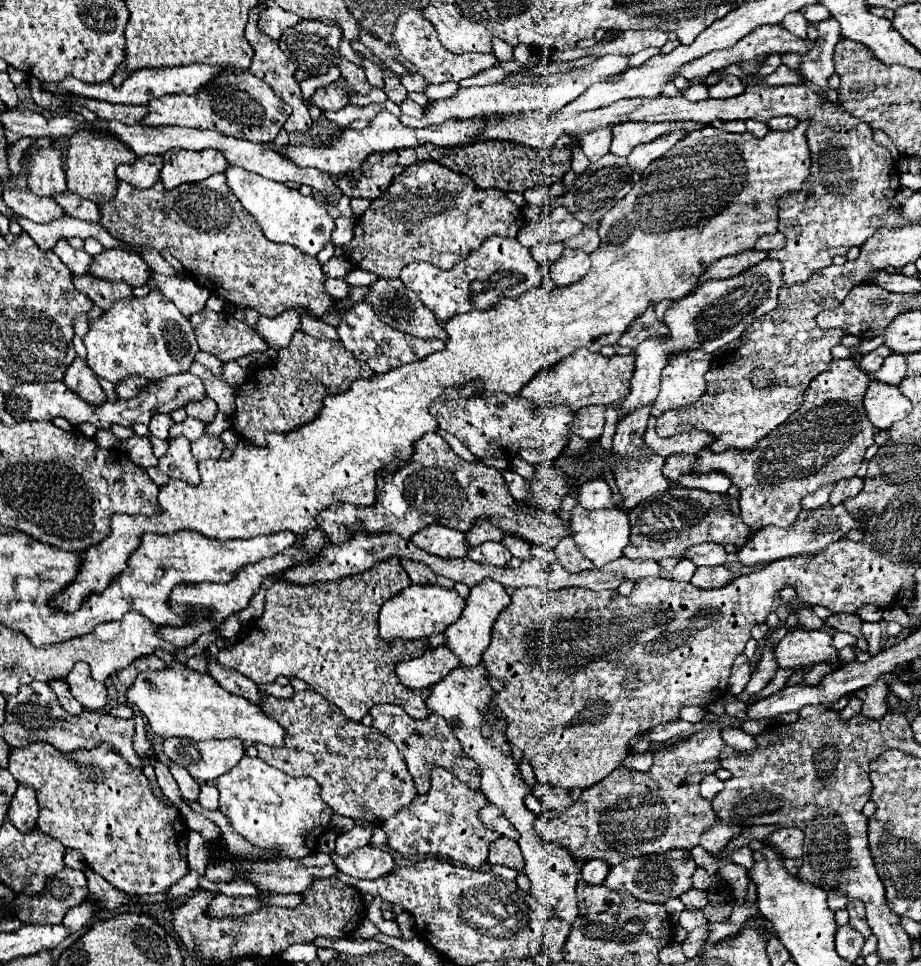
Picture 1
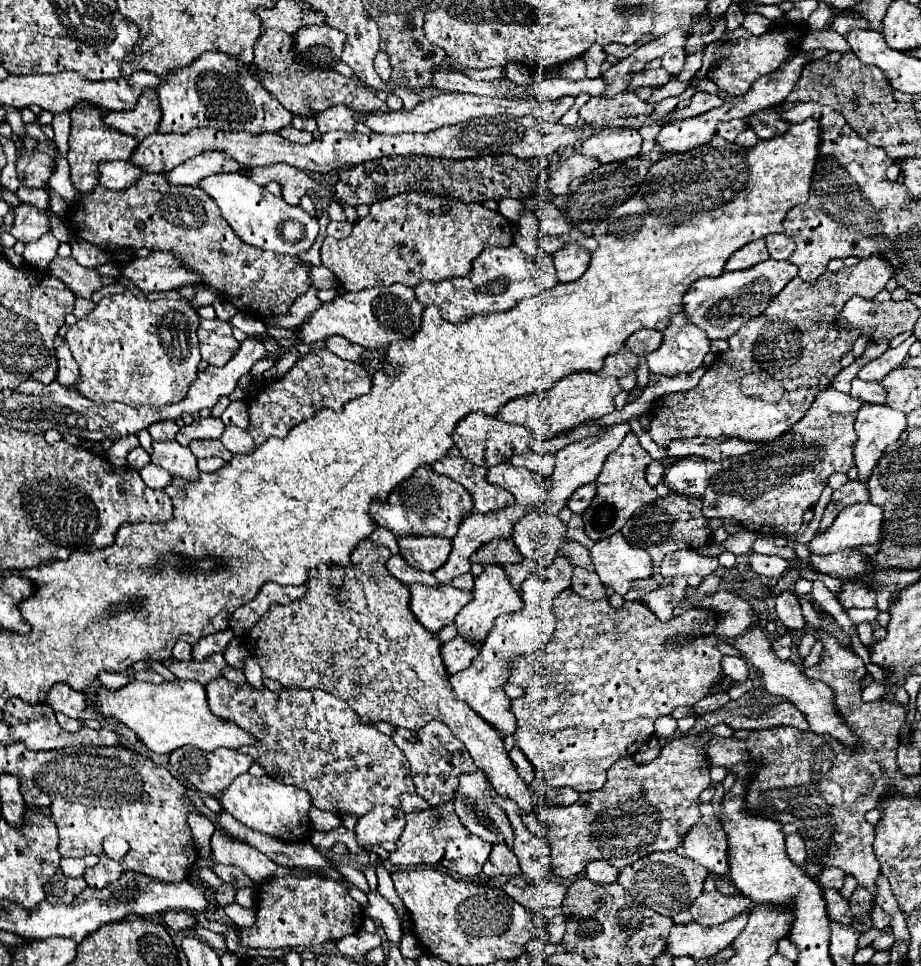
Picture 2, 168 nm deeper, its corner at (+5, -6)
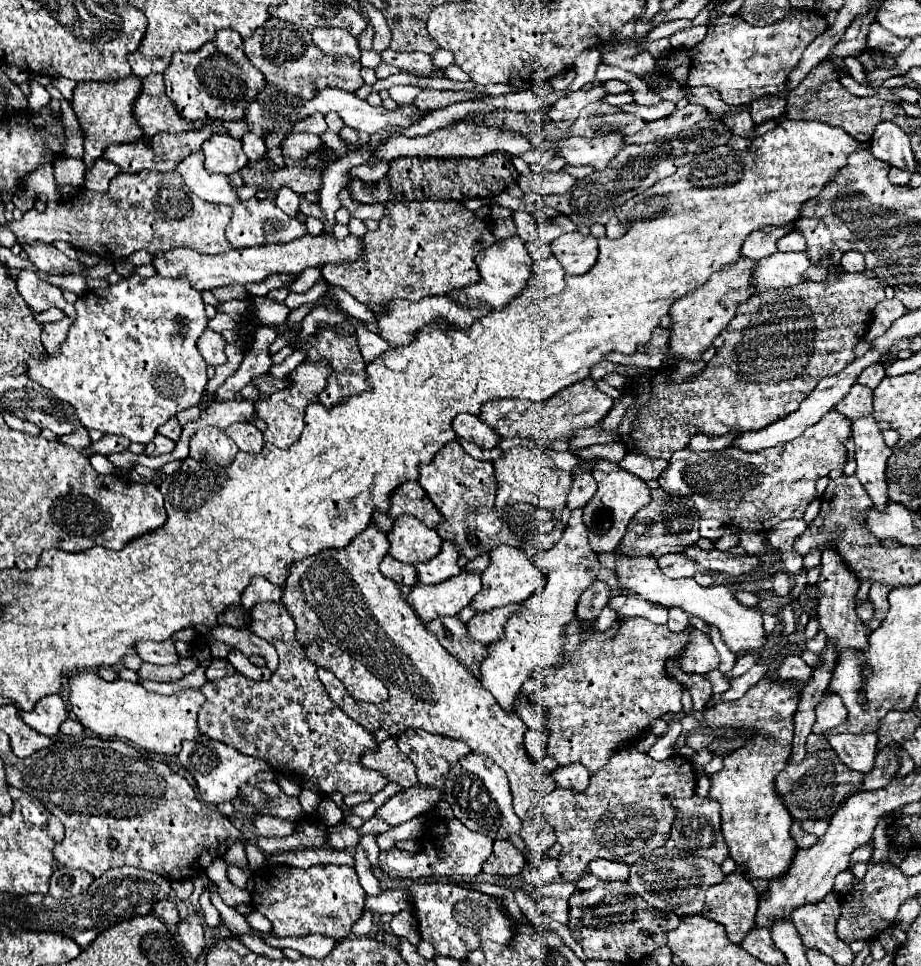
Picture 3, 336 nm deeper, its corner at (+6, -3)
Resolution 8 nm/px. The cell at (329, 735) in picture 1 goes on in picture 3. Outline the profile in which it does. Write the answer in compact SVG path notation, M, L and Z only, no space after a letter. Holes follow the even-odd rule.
M283 601L259 603L251 611L251 631L275 645L279 667L269 681L253 681L233 673L219 681L207 681L201 687L205 703L199 711L199 729L203 735L235 747L239 753L267 761L275 773L297 781L321 797L335 791L349 795L357 791L377 793L385 779L377 771L361 767L361 755L373 751L373 735L347 717L325 693L317 677L315 663L305 657L303 645L295 639L295 621Z

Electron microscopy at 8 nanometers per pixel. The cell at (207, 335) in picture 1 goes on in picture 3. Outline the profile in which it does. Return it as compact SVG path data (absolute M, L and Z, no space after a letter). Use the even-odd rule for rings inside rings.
M205 329L205 333L197 341L197 349L199 349L203 361L209 367L217 367L217 365L227 361L225 351L223 351L225 349L225 341L223 341L223 337L219 333L215 333L211 329Z

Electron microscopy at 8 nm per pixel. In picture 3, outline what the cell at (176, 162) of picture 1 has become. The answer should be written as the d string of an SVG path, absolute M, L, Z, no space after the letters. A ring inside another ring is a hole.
M213 135L205 141L205 169L209 173L231 175L239 171L247 163L247 155L243 153L241 139L233 139L231 135Z

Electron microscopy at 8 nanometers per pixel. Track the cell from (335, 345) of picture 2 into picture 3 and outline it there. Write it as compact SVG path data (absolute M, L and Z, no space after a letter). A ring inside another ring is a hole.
M357 327L355 335L357 335L357 339L359 339L359 349L361 349L361 355L363 355L365 363L373 361L375 357L379 357L379 355L385 353L387 349L391 349L391 343L387 343L385 339L379 339L379 335L371 333L371 331L365 329L365 327Z

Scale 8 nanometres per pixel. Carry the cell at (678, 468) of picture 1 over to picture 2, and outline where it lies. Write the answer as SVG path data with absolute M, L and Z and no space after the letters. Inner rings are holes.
M654 460L654 462L646 468L646 480L648 480L648 484L650 484L650 486L656 486L656 484L662 480L664 470L666 470L664 464L658 462L658 460Z

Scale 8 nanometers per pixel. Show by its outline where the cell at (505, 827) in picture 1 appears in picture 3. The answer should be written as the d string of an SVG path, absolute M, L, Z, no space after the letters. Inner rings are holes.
M467 753L467 757L459 759L447 779L445 779L445 801L451 805L455 817L471 831L483 833L489 839L509 839L511 833L519 833L521 823L511 807L511 791L507 783L507 775L499 769L497 763L491 763L487 755Z

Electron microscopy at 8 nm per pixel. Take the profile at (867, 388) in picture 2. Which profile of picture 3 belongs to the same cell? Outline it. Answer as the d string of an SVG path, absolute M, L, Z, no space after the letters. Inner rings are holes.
M855 383L849 391L847 397L843 397L835 409L841 413L841 415L847 415L847 419L855 421L859 417L865 417L865 415L871 415L873 413L873 391L869 387L863 387L859 383Z

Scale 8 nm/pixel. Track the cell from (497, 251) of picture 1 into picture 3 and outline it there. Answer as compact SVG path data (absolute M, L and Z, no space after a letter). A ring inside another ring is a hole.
M513 235L509 239L495 241L491 247L481 251L477 255L477 267L481 273L481 281L471 287L451 291L449 297L459 299L459 305L465 305L465 307L479 307L483 303L489 303L493 305L493 309L503 309L525 287L533 269L533 261L525 243L519 239L519 235Z

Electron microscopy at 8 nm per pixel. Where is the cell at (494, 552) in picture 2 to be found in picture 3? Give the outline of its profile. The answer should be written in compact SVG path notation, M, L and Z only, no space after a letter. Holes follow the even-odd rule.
M451 441L435 453L435 459L431 463L419 465L417 481L443 515L443 523L435 531L443 541L451 541L459 549L459 555L465 555L471 561L477 555L487 553L503 543L513 547L523 545L523 541L495 513L493 501L497 483L491 461L473 459L457 441Z

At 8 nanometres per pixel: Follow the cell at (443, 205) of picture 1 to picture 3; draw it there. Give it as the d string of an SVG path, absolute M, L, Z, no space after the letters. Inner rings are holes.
M389 201L385 215L379 223L377 231L369 231L363 237L365 243L365 257L355 263L343 263L343 265L327 265L321 269L325 281L333 287L339 287L353 295L363 305L375 307L375 311L387 311L385 305L391 299L407 299L407 301L419 301L427 295L447 295L455 289L463 289L467 285L479 283L481 275L475 263L475 257L485 247L491 247L495 243L495 237L491 235L487 223L479 219L473 211L467 211L457 201L411 201L411 203L399 203Z

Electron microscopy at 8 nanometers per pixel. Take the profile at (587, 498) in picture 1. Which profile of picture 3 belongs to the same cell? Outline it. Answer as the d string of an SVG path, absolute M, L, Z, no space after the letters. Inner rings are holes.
M573 471L573 487L567 497L567 507L571 511L585 507L595 495L595 491L597 491L597 483L591 471Z

